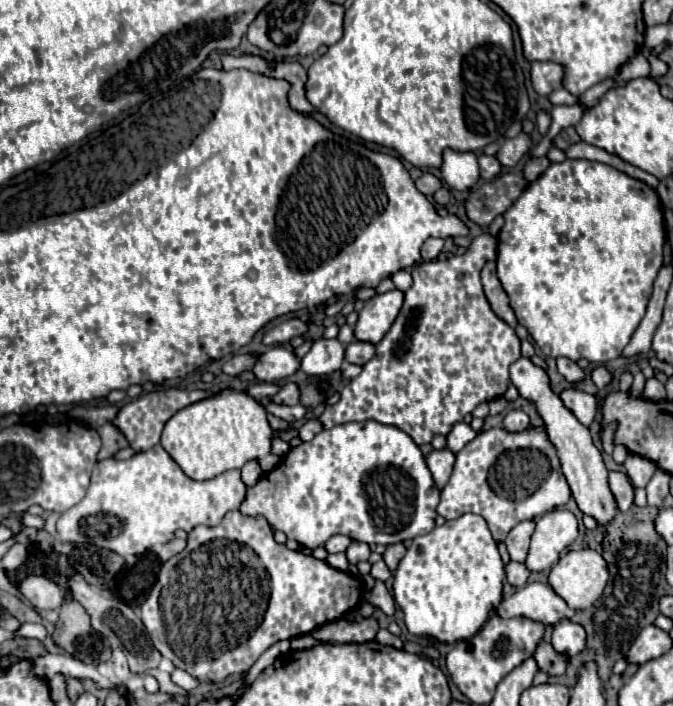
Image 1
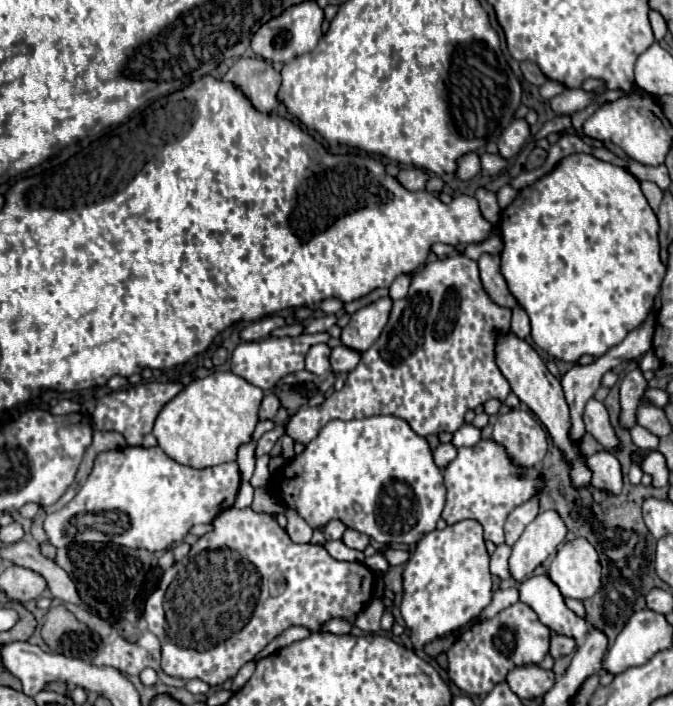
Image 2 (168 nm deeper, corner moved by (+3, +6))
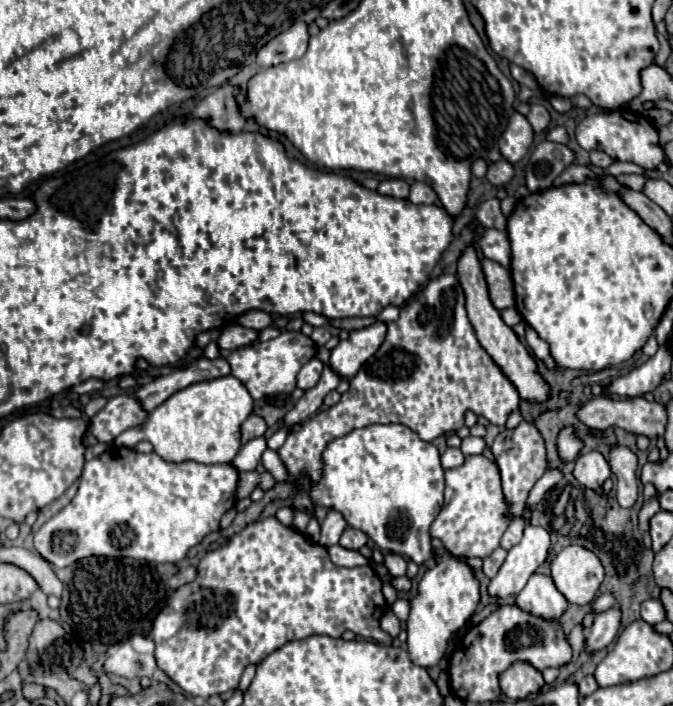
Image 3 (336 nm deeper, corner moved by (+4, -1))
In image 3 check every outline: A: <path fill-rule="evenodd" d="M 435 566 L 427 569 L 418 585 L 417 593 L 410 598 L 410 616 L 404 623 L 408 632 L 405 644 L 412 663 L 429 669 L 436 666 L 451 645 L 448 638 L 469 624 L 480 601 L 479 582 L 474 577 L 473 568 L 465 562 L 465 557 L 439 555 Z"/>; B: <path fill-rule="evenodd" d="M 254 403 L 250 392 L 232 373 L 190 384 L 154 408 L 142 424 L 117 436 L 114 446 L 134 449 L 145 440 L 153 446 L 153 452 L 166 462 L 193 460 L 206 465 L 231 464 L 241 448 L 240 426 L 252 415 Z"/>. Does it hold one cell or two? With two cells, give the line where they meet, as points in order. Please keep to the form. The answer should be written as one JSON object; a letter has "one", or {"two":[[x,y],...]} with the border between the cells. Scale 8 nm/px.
{"A":"one","B":"one"}

